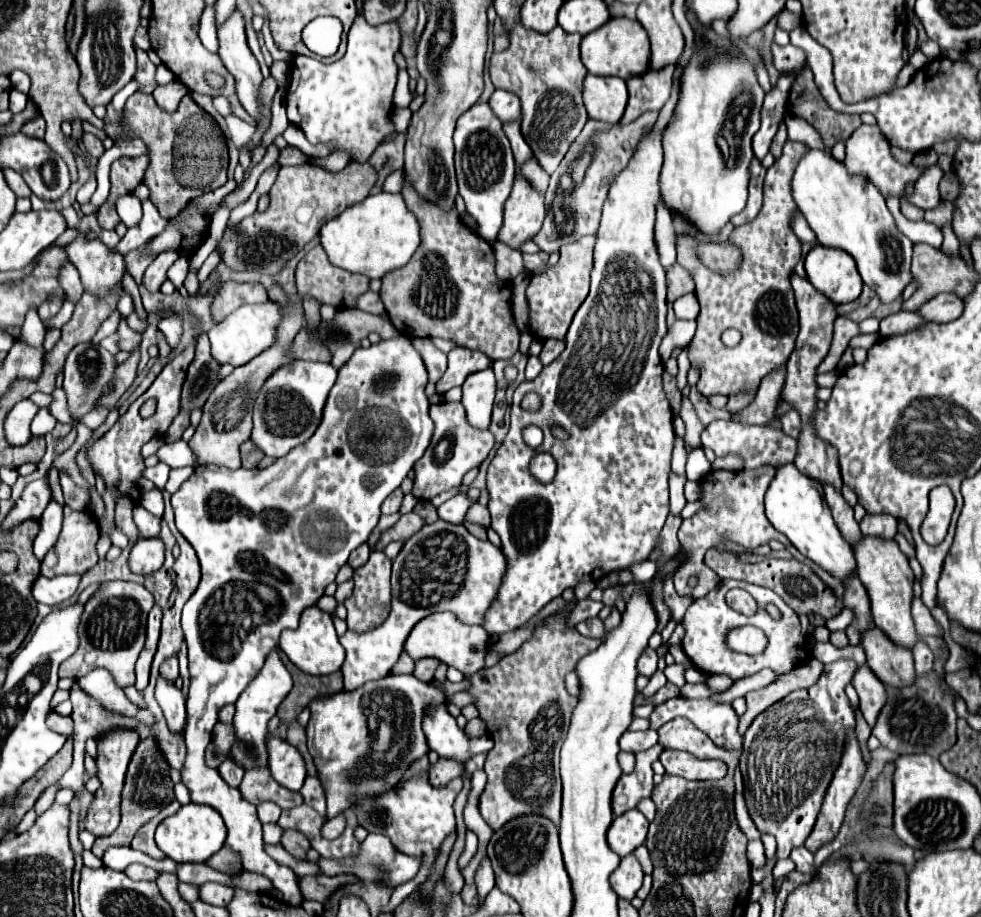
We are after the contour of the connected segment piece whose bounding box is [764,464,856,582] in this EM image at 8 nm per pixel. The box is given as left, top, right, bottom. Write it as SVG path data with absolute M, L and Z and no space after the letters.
M784 464L778 466L774 480L768 486L766 498L766 518L770 524L782 532L792 546L824 570L832 572L840 582L846 580L854 568L856 568L856 558L854 552L850 550L848 542L844 542L838 526L834 524L834 518L826 514L826 504L820 494L820 484L812 482L808 476L800 474L800 470L794 464Z

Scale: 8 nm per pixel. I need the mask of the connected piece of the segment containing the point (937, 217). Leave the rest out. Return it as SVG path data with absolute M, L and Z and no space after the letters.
M942 200L936 210L926 210L926 216L924 216L924 218L926 218L928 222L936 224L938 228L942 228L942 226L946 226L946 224L952 222L952 212L954 212L954 210L956 210L956 204L954 204L954 202Z

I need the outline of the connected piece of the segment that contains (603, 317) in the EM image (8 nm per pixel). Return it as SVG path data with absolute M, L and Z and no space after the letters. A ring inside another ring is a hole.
M664 130L644 134L628 166L610 184L596 234L590 294L574 314L564 352L550 366L542 368L534 380L524 380L514 390L510 430L490 462L486 478L492 530L502 540L502 552L508 564L496 602L492 602L484 614L482 628L490 636L520 628L566 588L574 588L580 582L598 582L616 568L624 570L636 562L648 560L668 516L668 472L674 430L670 402L662 390L664 364L658 354L660 342L666 336L666 270L660 264L654 242L656 206L660 202L658 174L662 166L662 136ZM528 392L536 392L542 398L538 412L522 410L520 400ZM528 424L544 432L540 450L528 448L520 436L522 428ZM554 426L564 428L568 440L554 438ZM538 452L552 454L558 466L554 480L548 484L536 480L528 470L530 460Z

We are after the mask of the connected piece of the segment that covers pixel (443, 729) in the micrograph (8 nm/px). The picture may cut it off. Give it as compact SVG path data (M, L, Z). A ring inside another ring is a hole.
M440 704L436 708L428 708L424 712L422 730L426 734L430 750L434 750L438 756L452 758L458 762L468 762L478 752L492 750L494 742L488 734L482 738L470 740L464 730L458 728L456 718L452 718L446 710L446 704Z

